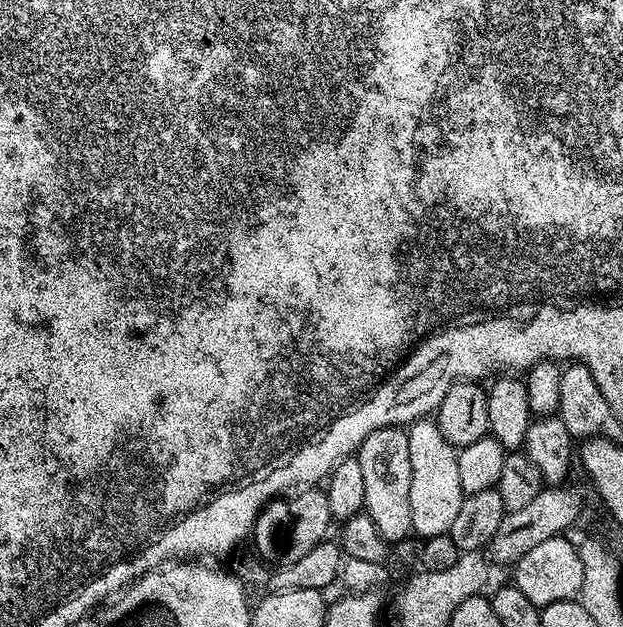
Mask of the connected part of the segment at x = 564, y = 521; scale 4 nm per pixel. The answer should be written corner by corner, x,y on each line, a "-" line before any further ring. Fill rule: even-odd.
548,485
540,490
538,497
533,497
523,507
514,509
502,515
501,524
498,525
497,532
494,533
490,544
490,559
493,564
501,563
502,566
511,568
530,549
542,545
542,541
563,536
567,527
572,527
581,518
586,502
585,496
580,496
580,491
576,487
569,485

